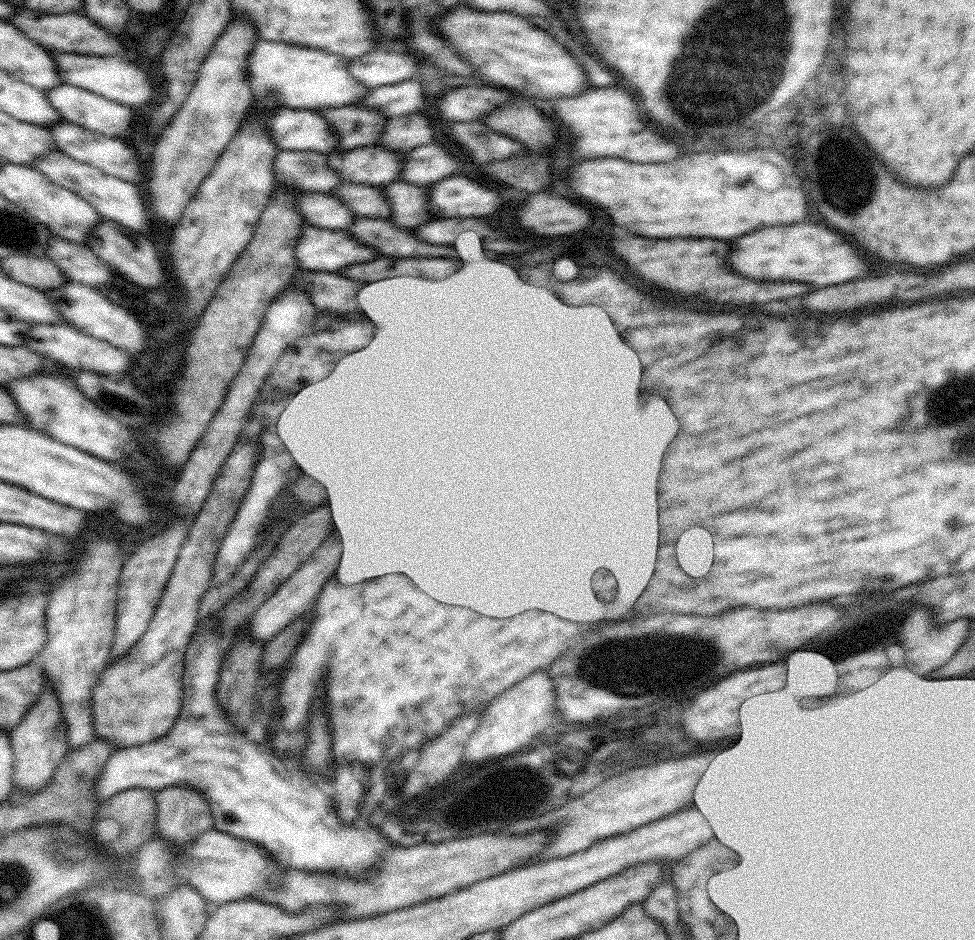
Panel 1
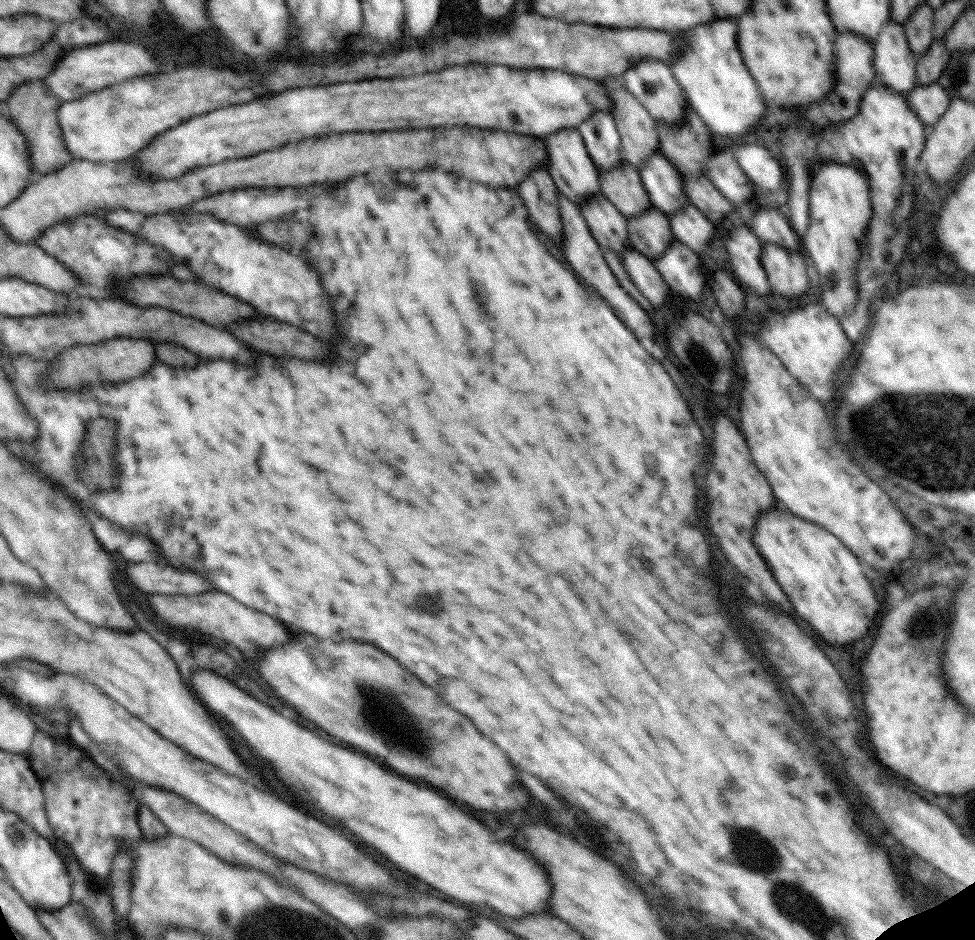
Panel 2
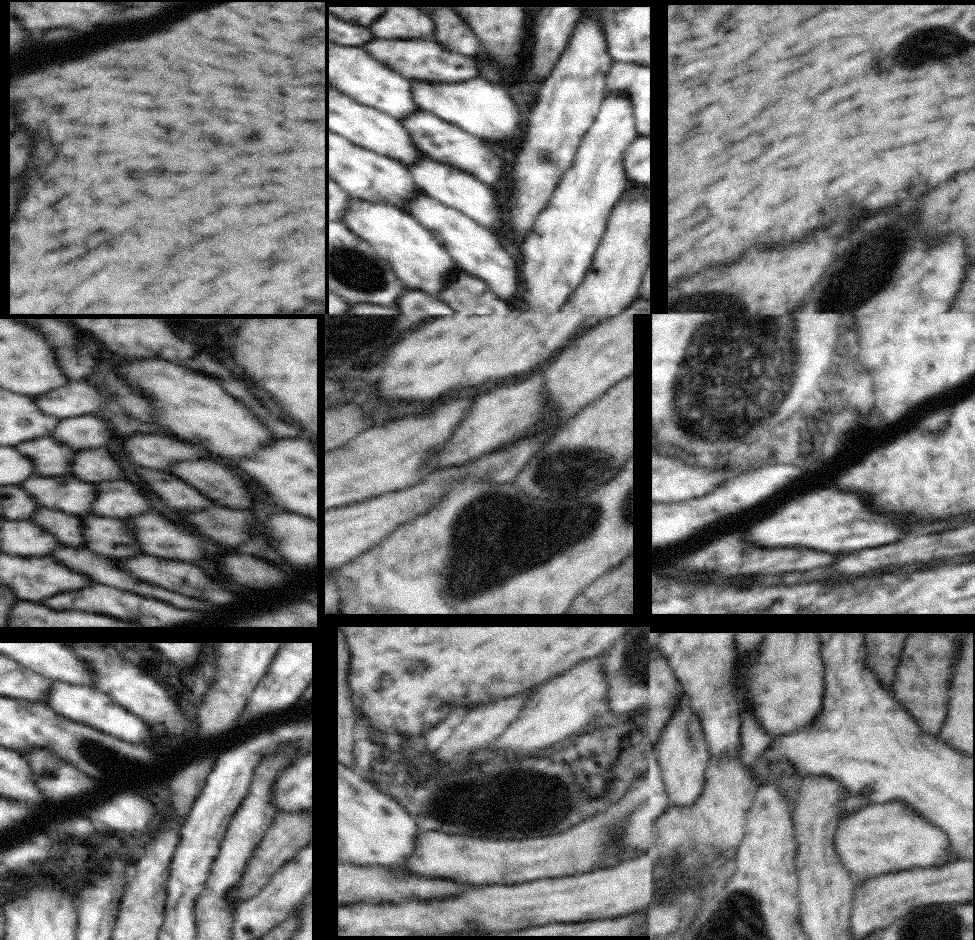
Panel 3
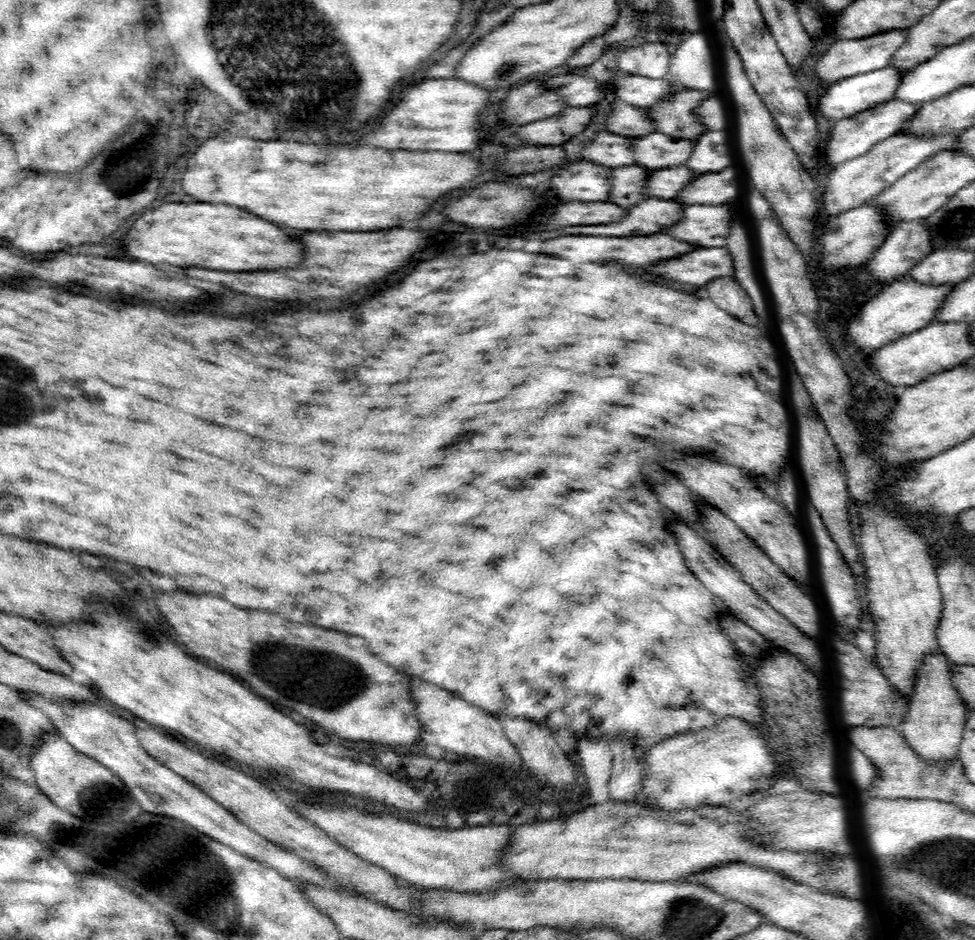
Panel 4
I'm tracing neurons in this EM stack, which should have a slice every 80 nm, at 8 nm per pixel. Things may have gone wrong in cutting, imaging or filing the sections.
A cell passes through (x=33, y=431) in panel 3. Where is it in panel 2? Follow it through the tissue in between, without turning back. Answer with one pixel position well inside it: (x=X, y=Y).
(x=709, y=70)

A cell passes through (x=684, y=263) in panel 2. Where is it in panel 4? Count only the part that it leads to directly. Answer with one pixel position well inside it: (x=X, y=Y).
(x=580, y=182)

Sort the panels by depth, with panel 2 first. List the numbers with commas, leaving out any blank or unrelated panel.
2, 4, 1, 3

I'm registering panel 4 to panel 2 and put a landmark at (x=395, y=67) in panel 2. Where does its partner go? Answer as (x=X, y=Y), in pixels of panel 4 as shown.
(x=861, y=371)

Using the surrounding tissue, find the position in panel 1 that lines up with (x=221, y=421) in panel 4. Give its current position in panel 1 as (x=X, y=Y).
(x=746, y=444)

